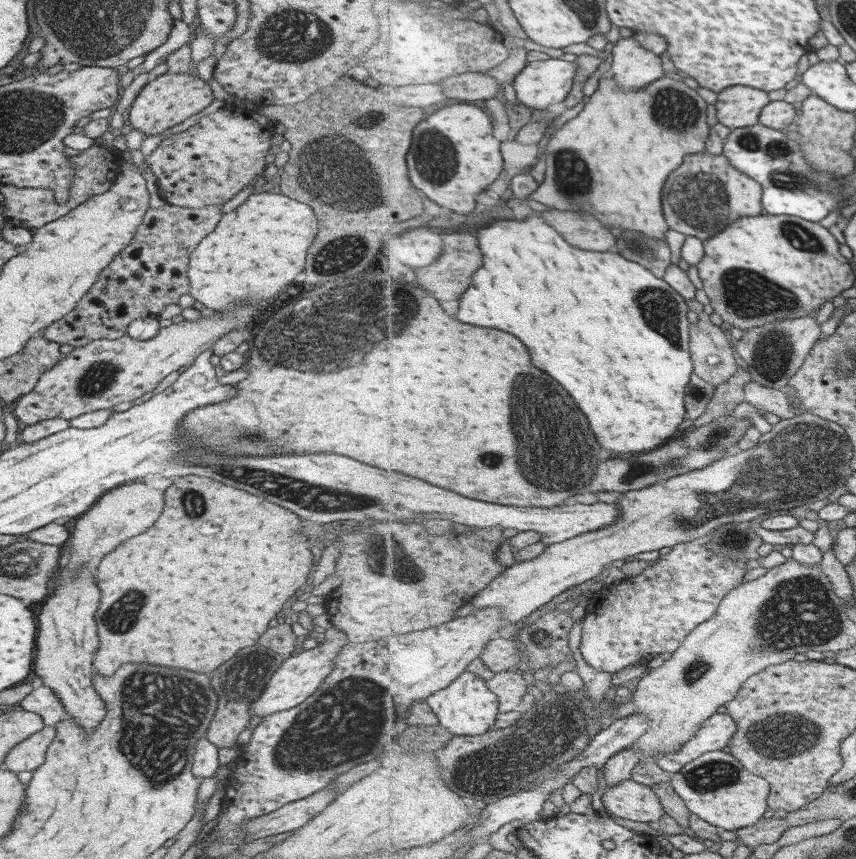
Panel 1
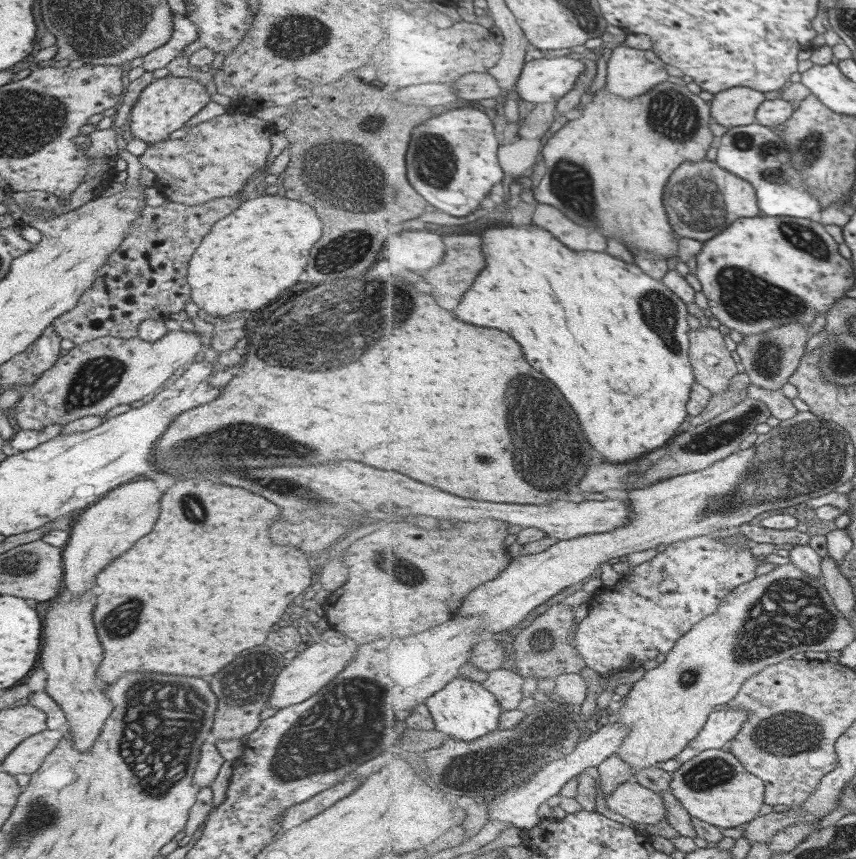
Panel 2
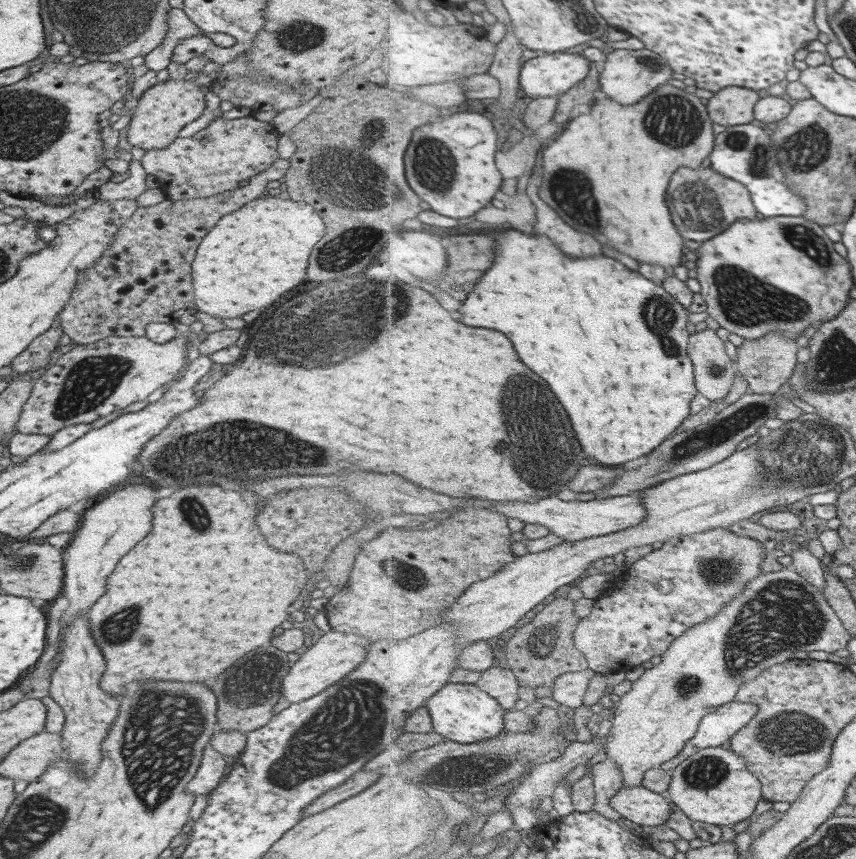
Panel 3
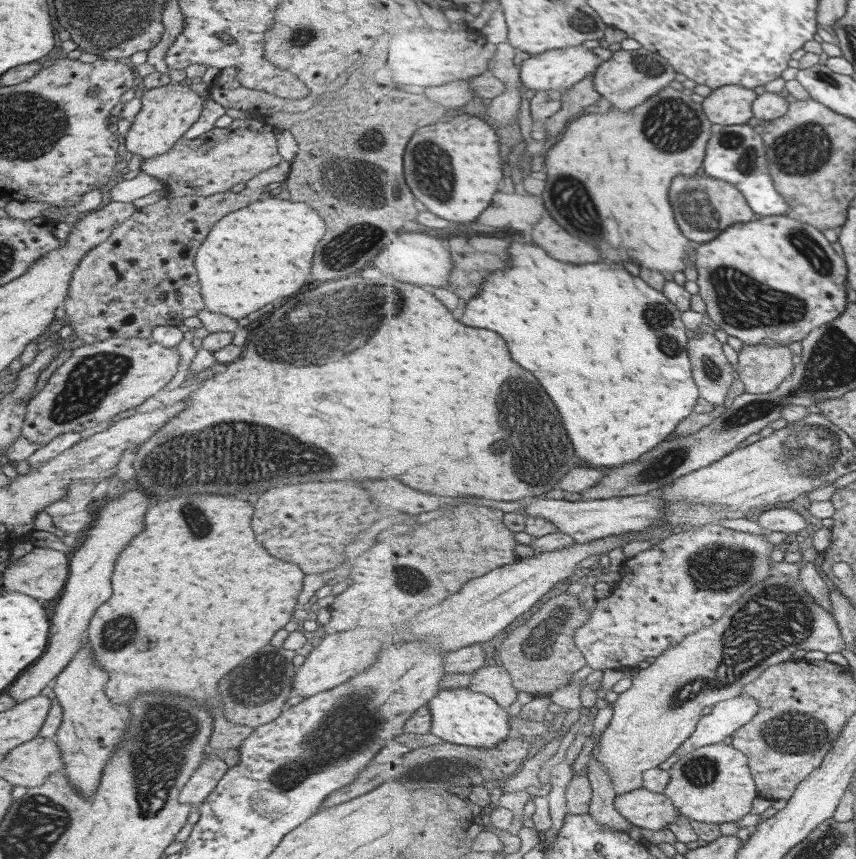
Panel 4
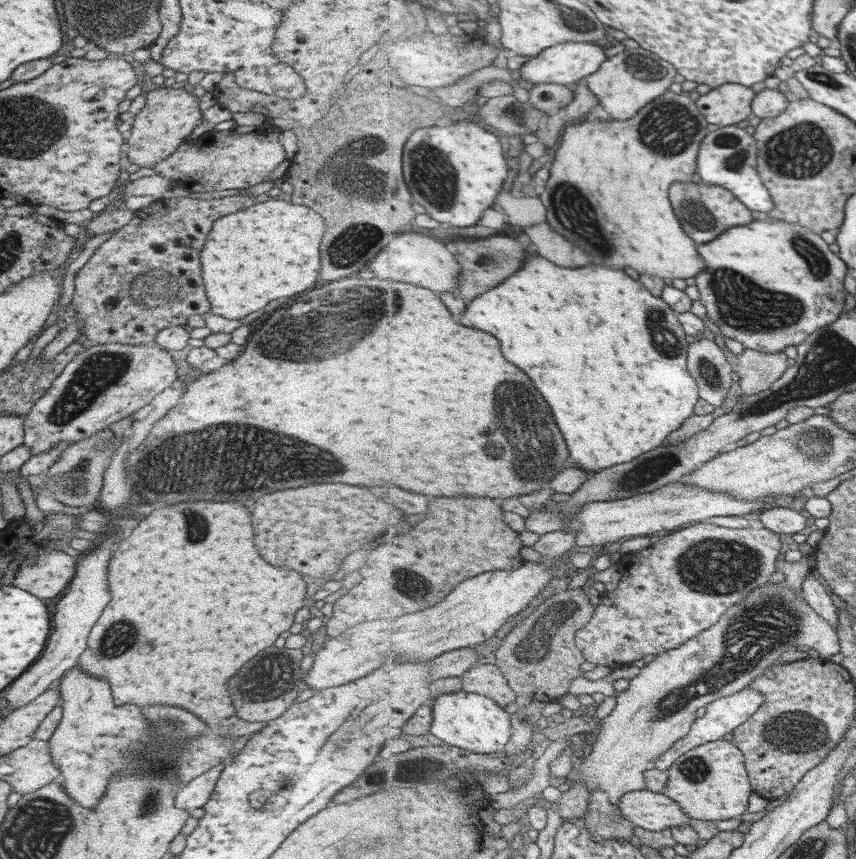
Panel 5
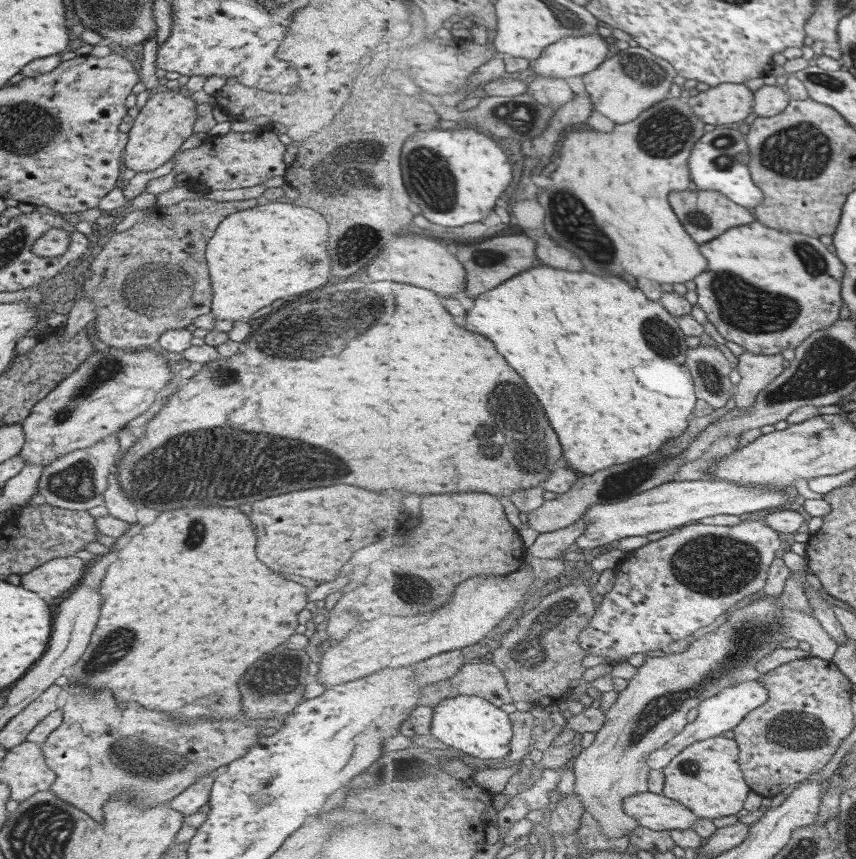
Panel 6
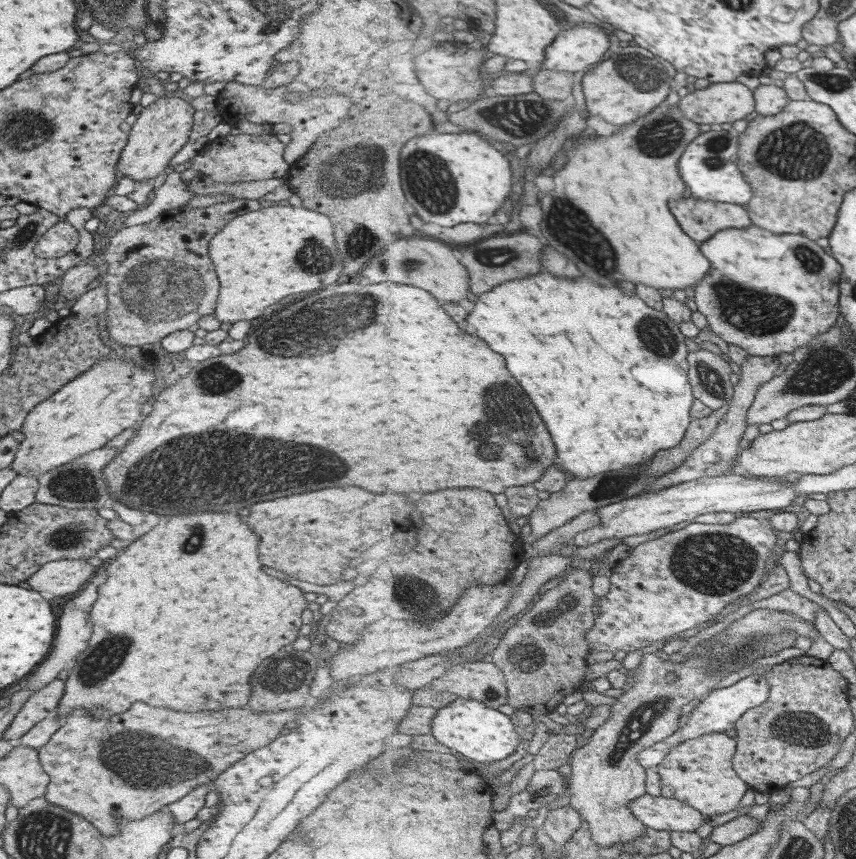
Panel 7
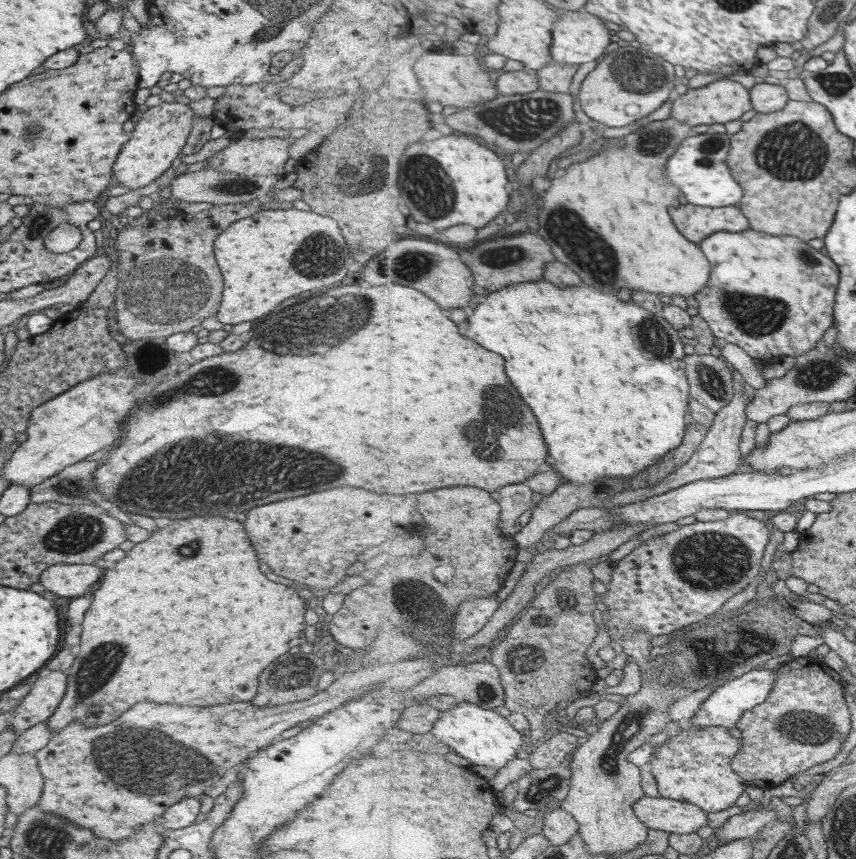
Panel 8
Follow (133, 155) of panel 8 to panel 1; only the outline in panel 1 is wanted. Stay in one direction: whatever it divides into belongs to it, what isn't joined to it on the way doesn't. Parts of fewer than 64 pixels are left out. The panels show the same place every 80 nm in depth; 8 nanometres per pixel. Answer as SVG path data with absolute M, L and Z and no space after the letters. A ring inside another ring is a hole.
M164 73L143 84L141 90L132 101L127 116L132 128L140 130L144 135L156 136L164 130L183 122L185 118L201 112L212 100L211 89L207 82L196 75L187 73Z

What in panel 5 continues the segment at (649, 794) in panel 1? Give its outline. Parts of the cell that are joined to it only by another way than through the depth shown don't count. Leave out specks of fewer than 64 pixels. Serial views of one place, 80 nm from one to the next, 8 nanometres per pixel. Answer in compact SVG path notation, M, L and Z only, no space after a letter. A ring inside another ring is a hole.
M648 789L636 790L620 800L620 812L637 827L663 831L687 825L693 820L673 798L664 793L655 793Z

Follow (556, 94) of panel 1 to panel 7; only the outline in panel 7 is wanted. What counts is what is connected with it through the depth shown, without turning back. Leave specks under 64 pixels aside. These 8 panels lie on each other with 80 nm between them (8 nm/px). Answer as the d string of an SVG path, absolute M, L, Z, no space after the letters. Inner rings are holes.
M578 24L562 30L548 48L546 59L540 68L586 72L593 64L599 64L610 56L611 40L602 24Z

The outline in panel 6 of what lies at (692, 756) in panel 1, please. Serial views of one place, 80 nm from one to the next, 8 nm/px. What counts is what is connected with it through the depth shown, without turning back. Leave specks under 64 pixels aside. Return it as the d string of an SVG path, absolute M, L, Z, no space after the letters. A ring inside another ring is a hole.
M750 680L749 682L742 682L734 687L726 688L717 696L704 700L697 708L699 710L697 718L685 727L685 731L682 731L676 739L669 741L666 746L653 752L653 755L648 757L649 769L663 770L672 764L675 757L680 756L681 752L695 744L695 742L715 738L723 735L723 732L733 732L741 722L745 721L749 713L767 703L769 697L768 688L763 682Z

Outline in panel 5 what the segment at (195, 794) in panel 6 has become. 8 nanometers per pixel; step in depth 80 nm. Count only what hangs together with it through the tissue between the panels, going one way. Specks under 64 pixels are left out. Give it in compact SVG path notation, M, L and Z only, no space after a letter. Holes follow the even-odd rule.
M224 763L217 764L217 766L199 774L196 778L189 780L185 786L180 786L173 798L174 805L177 808L187 810L187 812L201 808L211 795L219 773L224 766Z

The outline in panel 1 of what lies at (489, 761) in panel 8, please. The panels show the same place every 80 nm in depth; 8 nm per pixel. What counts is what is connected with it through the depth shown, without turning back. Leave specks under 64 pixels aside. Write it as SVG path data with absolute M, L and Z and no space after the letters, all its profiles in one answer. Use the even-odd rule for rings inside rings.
M465 671L456 682L432 694L427 700L439 718L440 725L455 736L487 734L497 724L500 715L500 698L488 687L488 681L477 673Z

